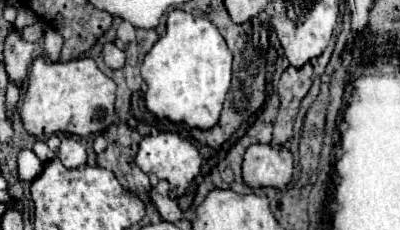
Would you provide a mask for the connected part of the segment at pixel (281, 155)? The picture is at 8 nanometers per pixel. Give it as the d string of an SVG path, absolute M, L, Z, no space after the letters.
M252 144L244 154L242 176L250 188L286 188L292 180L292 154L286 146Z

